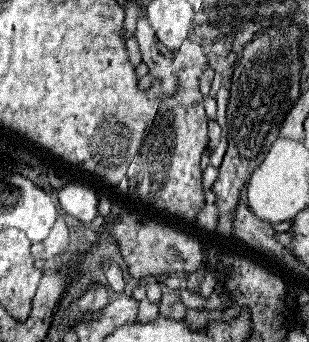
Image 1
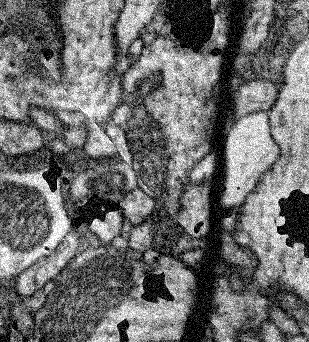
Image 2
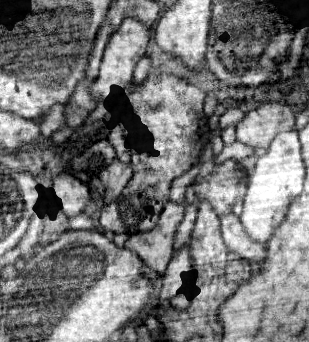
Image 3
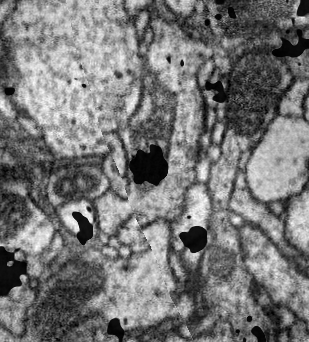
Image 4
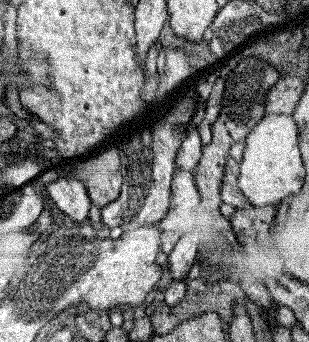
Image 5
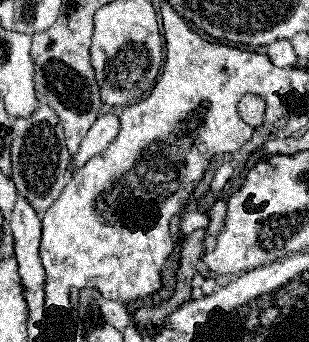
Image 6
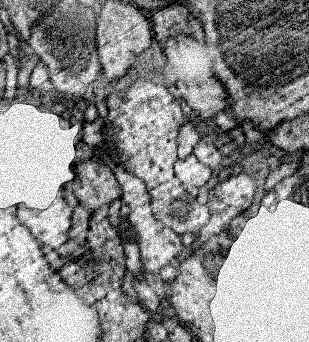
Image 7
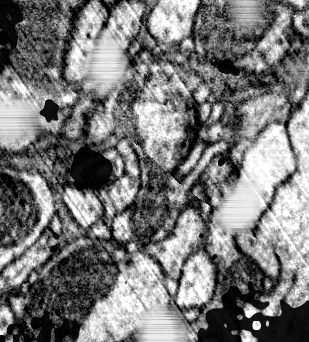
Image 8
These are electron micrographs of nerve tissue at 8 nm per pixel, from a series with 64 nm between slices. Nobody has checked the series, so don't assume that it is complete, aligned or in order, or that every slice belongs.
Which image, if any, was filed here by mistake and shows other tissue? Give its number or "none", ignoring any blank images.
6

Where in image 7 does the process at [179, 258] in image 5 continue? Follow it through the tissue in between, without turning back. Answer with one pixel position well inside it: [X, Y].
[149, 300]

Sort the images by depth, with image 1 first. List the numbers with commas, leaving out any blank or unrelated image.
1, 4, 5, 2, 8, 3, 7

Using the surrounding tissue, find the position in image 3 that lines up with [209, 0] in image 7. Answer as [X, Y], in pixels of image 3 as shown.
[99, 0]

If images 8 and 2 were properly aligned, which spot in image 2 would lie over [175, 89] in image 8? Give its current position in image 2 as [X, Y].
[191, 85]

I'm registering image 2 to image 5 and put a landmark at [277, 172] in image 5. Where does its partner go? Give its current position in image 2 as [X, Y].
[252, 166]

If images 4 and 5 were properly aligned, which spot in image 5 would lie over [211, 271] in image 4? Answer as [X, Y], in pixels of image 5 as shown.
[205, 265]

